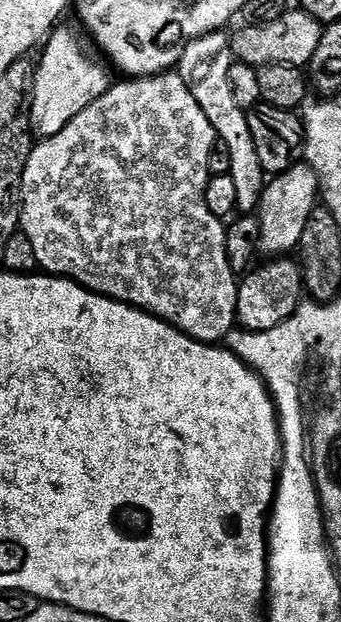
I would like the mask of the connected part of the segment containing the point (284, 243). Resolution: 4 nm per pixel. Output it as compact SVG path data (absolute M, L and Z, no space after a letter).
M299 163L292 166L287 173L277 174L263 189L262 202L256 210L262 236L261 252L274 253L270 255L293 254L290 252L299 248L304 227L308 227L308 219L314 214L319 201L320 182L312 166Z

